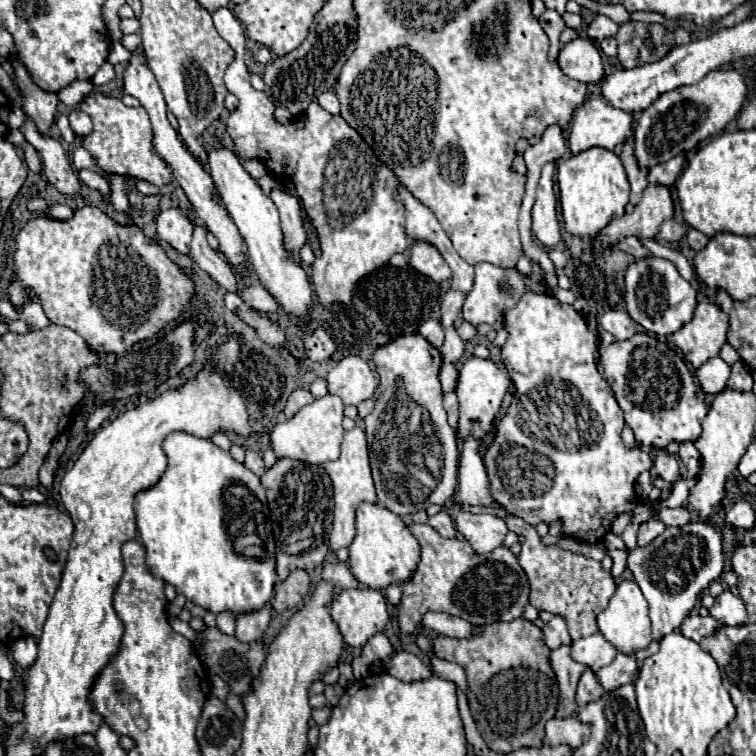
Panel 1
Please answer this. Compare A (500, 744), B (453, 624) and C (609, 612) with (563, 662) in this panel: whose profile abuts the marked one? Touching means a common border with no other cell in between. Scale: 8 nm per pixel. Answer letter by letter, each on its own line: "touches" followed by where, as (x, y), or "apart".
A: touches (557, 682)
B: apart
C: apart

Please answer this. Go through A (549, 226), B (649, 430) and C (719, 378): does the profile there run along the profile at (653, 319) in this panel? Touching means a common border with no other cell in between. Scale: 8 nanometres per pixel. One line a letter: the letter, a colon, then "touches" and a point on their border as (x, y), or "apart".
A: apart
B: touches (649, 332)
C: apart

